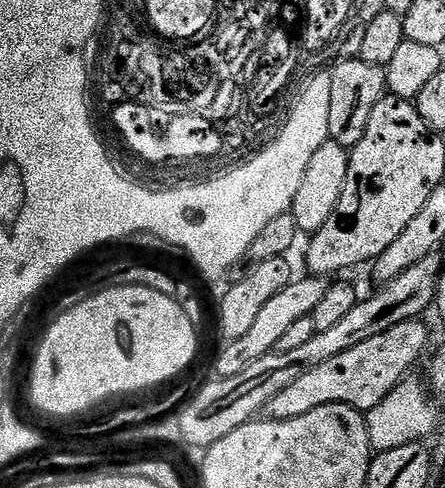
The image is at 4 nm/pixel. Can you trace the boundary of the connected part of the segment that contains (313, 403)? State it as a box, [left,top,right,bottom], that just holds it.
[266,321,428,422]

